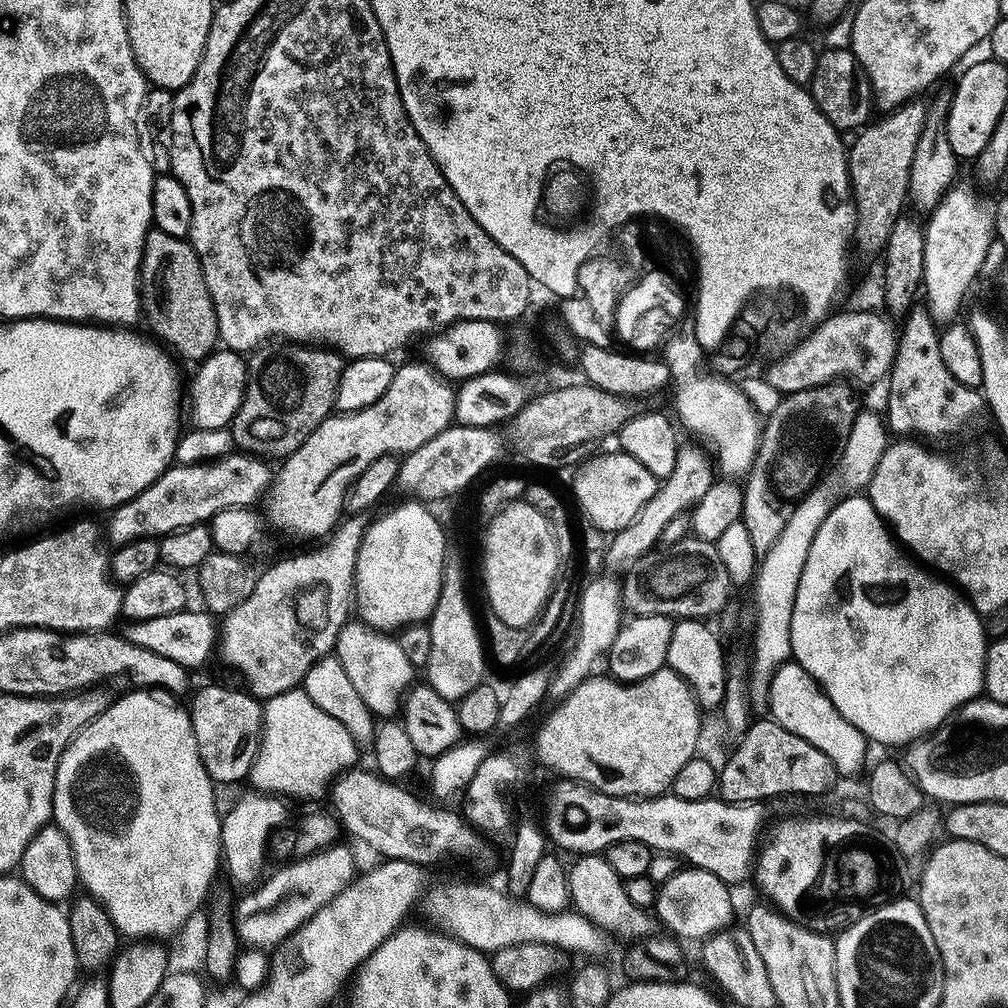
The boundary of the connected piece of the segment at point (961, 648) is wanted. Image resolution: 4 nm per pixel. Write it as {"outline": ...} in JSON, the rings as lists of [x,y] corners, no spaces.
{"outline":[[[860,494],[852,495],[856,496],[842,502],[840,500],[833,507],[822,530],[818,530],[818,538],[814,538],[814,546],[810,546],[810,558],[806,558],[806,570],[802,570],[802,586],[798,586],[798,598],[794,606],[792,655],[795,663],[804,667],[820,684],[824,693],[831,698],[836,709],[842,714],[842,718],[854,725],[873,745],[907,746],[930,735],[931,732],[937,732],[958,709],[965,708],[971,700],[981,699],[985,691],[984,671],[988,661],[990,639],[988,640],[987,634],[984,633],[985,621],[971,603],[951,583],[945,582],[939,575],[921,566],[901,547],[888,525],[874,510],[871,500]]]}

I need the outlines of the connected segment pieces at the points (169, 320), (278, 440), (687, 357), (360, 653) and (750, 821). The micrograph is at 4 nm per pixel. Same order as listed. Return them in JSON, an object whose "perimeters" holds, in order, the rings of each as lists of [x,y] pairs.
{"perimeters":[[[[159,230],[148,233],[144,243],[142,266],[140,267],[140,295],[146,320],[152,323],[157,337],[164,336],[165,341],[163,340],[163,343],[177,357],[180,355],[184,360],[193,360],[194,365],[200,366],[211,354],[217,351],[220,344],[218,314],[214,302],[210,298],[210,290],[206,286],[206,274],[202,274],[202,262],[187,239],[179,240]]],[[[269,342],[251,353],[247,366],[248,388],[230,427],[233,442],[241,453],[283,461],[337,411],[345,357],[324,346]]],[[[686,318],[671,333],[662,350],[664,363],[671,372],[672,388],[676,390],[676,412],[684,424],[685,428],[694,435],[710,442],[719,455],[716,462],[720,471],[728,478],[738,478],[734,476],[749,475],[755,468],[756,460],[759,457],[760,447],[763,443],[764,422],[749,398],[743,394],[739,385],[718,374],[706,374],[704,359],[706,353],[704,347],[698,342],[697,326],[695,319]]],[[[349,621],[339,635],[335,655],[346,670],[348,678],[375,717],[390,718],[401,711],[404,693],[415,683],[418,670],[403,653],[400,642],[387,633],[369,628],[363,621]]],[[[675,794],[664,795],[648,799],[608,796],[608,824],[546,824],[547,839],[568,852],[576,852],[577,857],[607,854],[611,848],[622,842],[642,842],[650,846],[656,854],[669,852],[672,856],[685,856],[691,867],[718,874],[718,878],[722,878],[722,882],[729,886],[737,886],[736,884],[750,879],[751,876],[753,879],[754,861],[757,859],[758,845],[761,843],[760,827],[764,824],[763,803],[738,805],[726,804],[719,798],[683,800]]]]}

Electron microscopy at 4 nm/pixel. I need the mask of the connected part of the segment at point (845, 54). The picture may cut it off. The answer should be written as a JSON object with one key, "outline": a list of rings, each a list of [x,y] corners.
{"outline":[[[834,49],[819,53],[817,73],[810,85],[810,91],[818,110],[841,134],[859,133],[873,123],[872,111],[877,111],[876,94],[872,91],[870,78],[864,72],[858,58],[850,50]]]}

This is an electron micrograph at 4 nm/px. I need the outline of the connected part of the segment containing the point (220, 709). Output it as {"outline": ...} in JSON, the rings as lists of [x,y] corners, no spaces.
{"outline":[[[204,688],[190,703],[194,738],[198,738],[198,754],[210,774],[212,783],[240,784],[247,781],[256,765],[256,755],[260,753],[261,732],[264,724],[264,708],[261,701],[247,691],[239,692],[236,688]]]}

